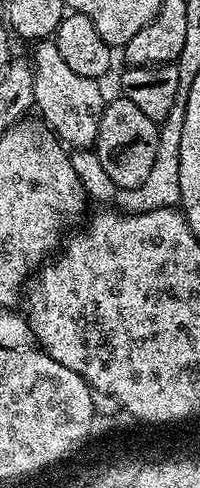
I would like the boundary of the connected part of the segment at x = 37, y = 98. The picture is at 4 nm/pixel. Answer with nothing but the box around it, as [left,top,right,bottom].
[30,39,106,148]

